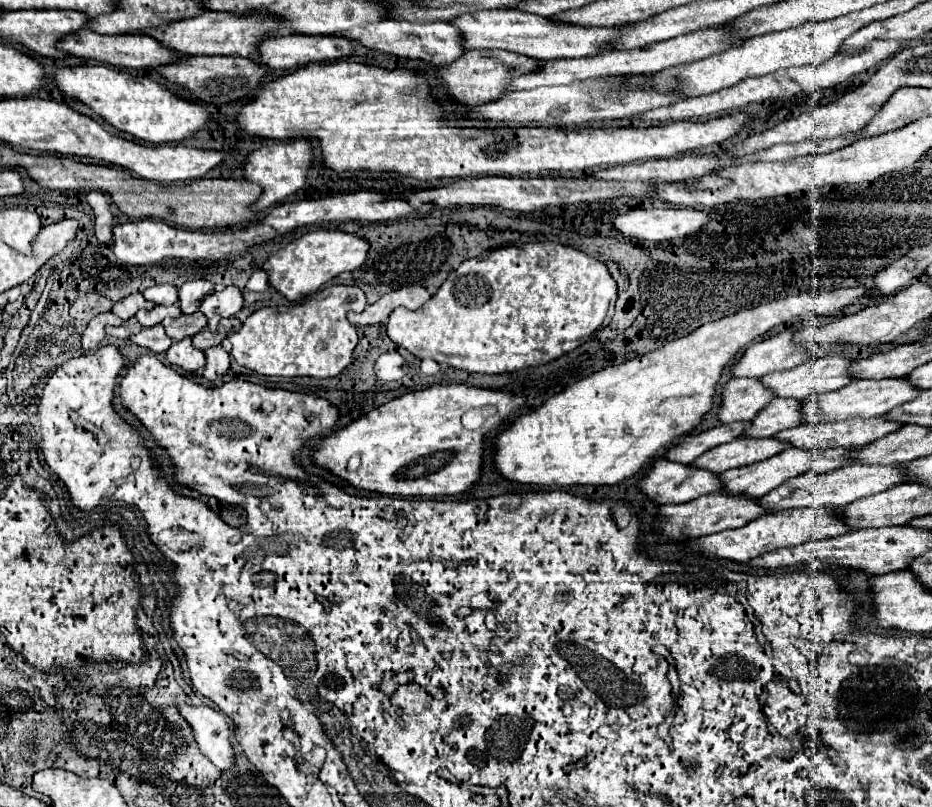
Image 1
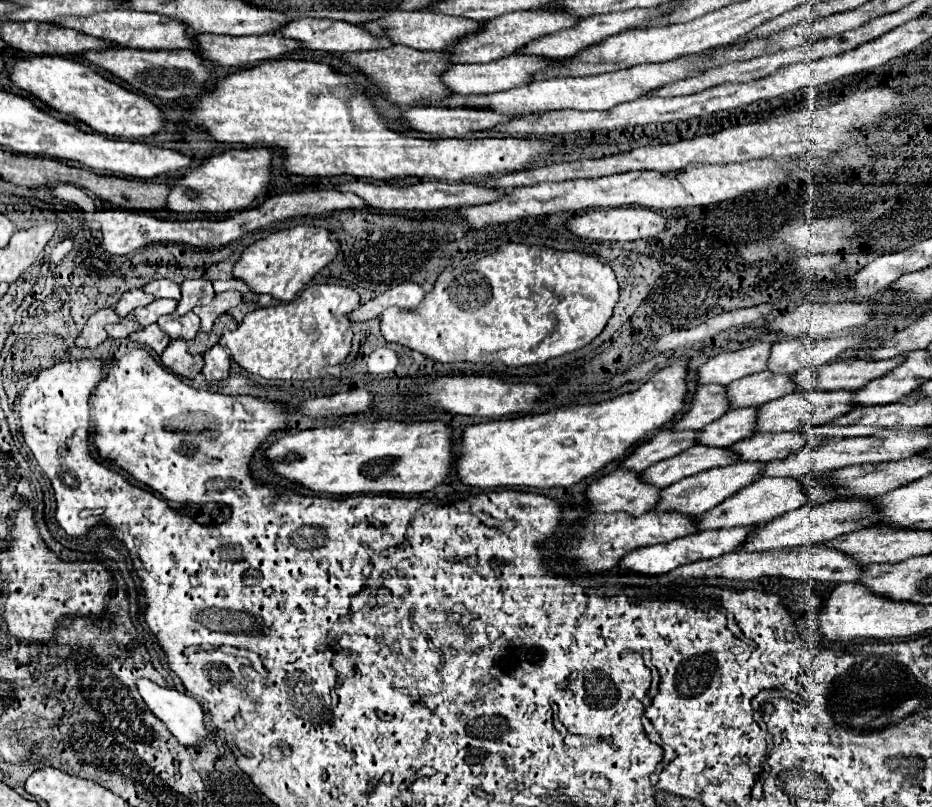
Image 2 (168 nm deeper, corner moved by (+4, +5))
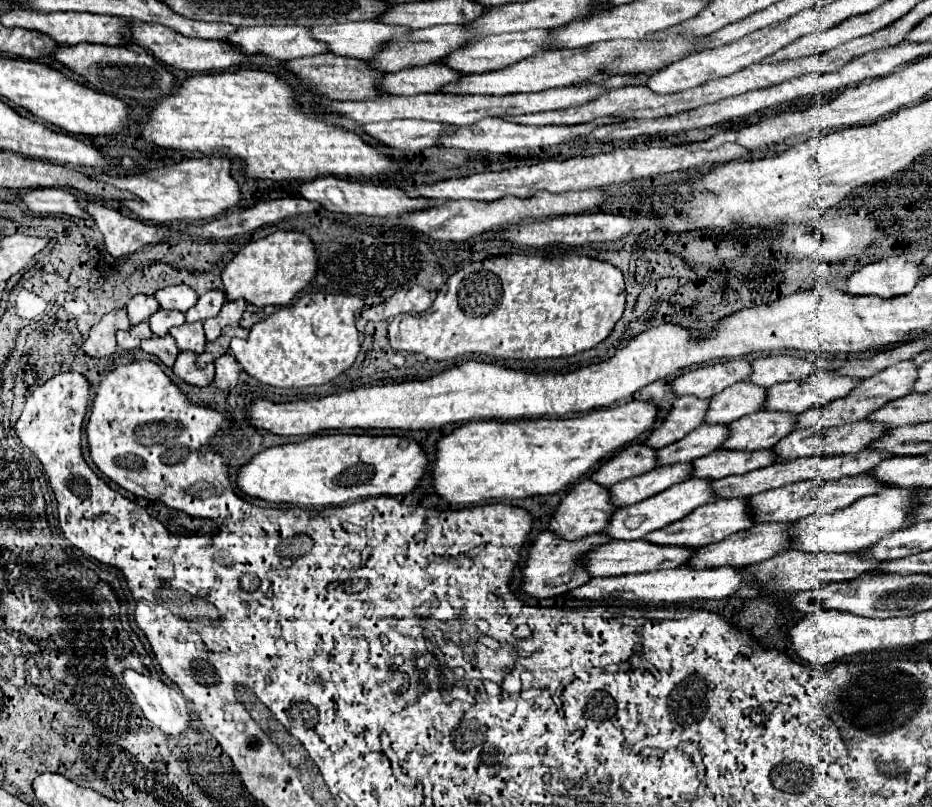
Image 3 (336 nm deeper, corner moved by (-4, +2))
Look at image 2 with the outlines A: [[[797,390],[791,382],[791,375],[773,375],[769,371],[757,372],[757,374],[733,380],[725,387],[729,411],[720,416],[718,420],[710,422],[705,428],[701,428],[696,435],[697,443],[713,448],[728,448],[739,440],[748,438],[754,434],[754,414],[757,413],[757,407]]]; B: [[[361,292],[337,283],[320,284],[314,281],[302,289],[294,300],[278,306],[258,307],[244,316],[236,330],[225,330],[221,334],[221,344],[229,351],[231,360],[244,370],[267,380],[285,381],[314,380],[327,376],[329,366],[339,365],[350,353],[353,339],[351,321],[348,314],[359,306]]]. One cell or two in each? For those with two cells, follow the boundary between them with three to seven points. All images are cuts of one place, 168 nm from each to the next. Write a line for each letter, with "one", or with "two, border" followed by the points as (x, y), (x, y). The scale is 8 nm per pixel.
A: two, border (756, 407), (739, 407), (736, 410), (729, 410)
B: one

